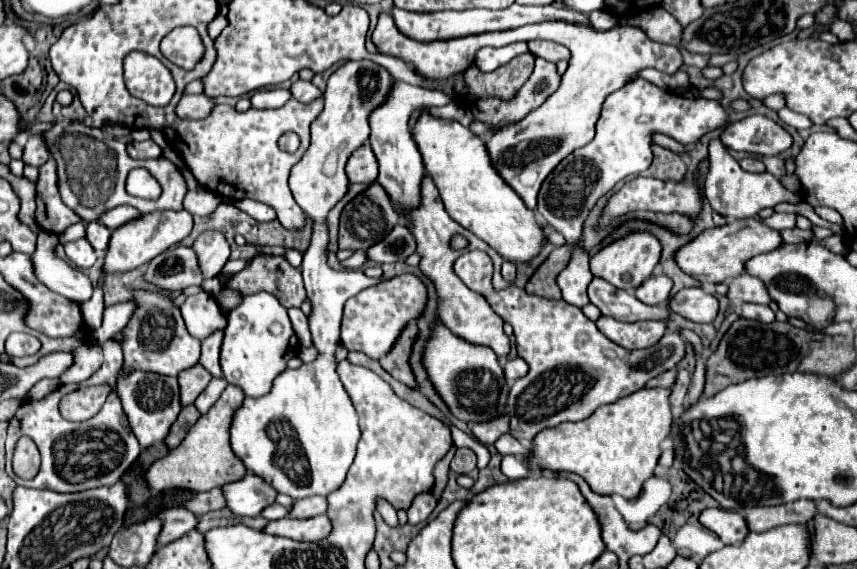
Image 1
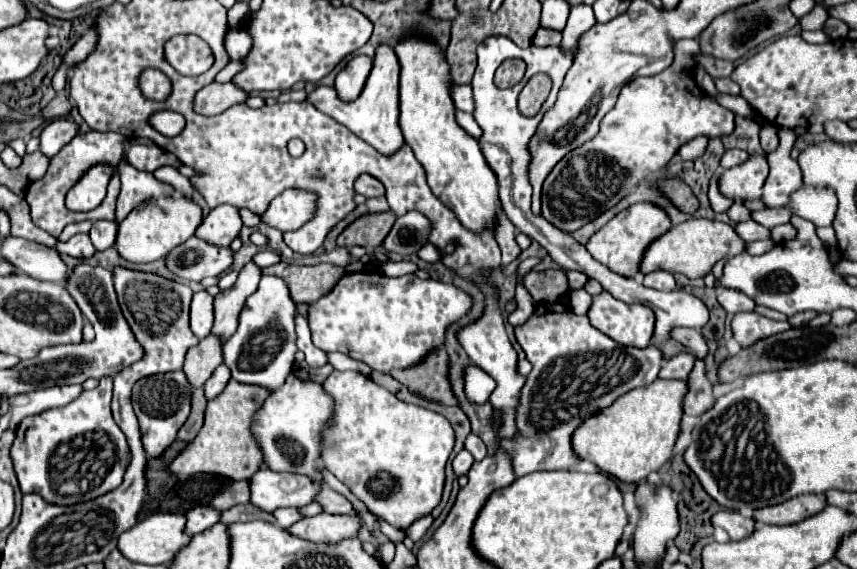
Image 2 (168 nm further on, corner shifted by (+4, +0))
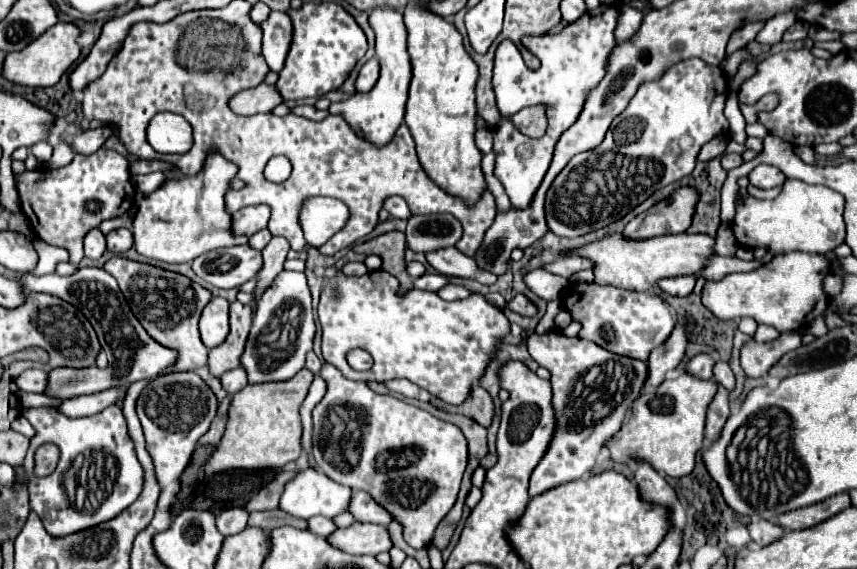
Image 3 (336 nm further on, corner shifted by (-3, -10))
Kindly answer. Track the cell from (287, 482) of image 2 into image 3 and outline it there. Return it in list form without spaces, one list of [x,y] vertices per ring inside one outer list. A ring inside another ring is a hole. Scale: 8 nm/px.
[[[303,469],[285,485],[279,509],[299,519],[309,519],[313,515],[331,519],[347,509],[351,493],[349,487],[335,483],[323,475],[323,471]]]

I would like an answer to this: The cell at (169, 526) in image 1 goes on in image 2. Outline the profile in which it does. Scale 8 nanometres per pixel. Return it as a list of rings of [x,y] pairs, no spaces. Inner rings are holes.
[[[200,505],[200,507],[190,509],[186,513],[186,517],[188,517],[186,533],[196,535],[196,533],[202,533],[204,529],[210,529],[212,525],[216,525],[220,521],[220,511],[212,509],[210,505]]]

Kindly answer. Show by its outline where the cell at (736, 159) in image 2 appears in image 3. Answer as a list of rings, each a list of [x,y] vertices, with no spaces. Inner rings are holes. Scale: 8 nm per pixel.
[[[727,153],[727,155],[721,157],[721,165],[723,165],[725,171],[731,171],[731,169],[743,165],[743,157],[739,153]]]

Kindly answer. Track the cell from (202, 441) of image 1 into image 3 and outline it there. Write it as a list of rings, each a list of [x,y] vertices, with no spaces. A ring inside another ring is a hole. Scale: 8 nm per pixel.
[[[301,369],[287,383],[247,385],[233,395],[225,433],[205,463],[205,473],[221,473],[229,469],[273,469],[279,471],[301,455],[301,419],[299,407],[313,381],[313,373]]]

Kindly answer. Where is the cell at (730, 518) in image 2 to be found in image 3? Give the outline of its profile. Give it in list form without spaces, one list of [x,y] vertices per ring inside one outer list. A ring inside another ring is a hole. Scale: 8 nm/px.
[[[759,519],[759,521],[751,521],[751,523],[747,525],[747,531],[749,531],[753,543],[759,545],[759,547],[769,545],[771,541],[779,539],[779,535],[783,533],[783,529],[781,529],[779,525],[771,523],[771,521],[763,521],[763,519]]]

